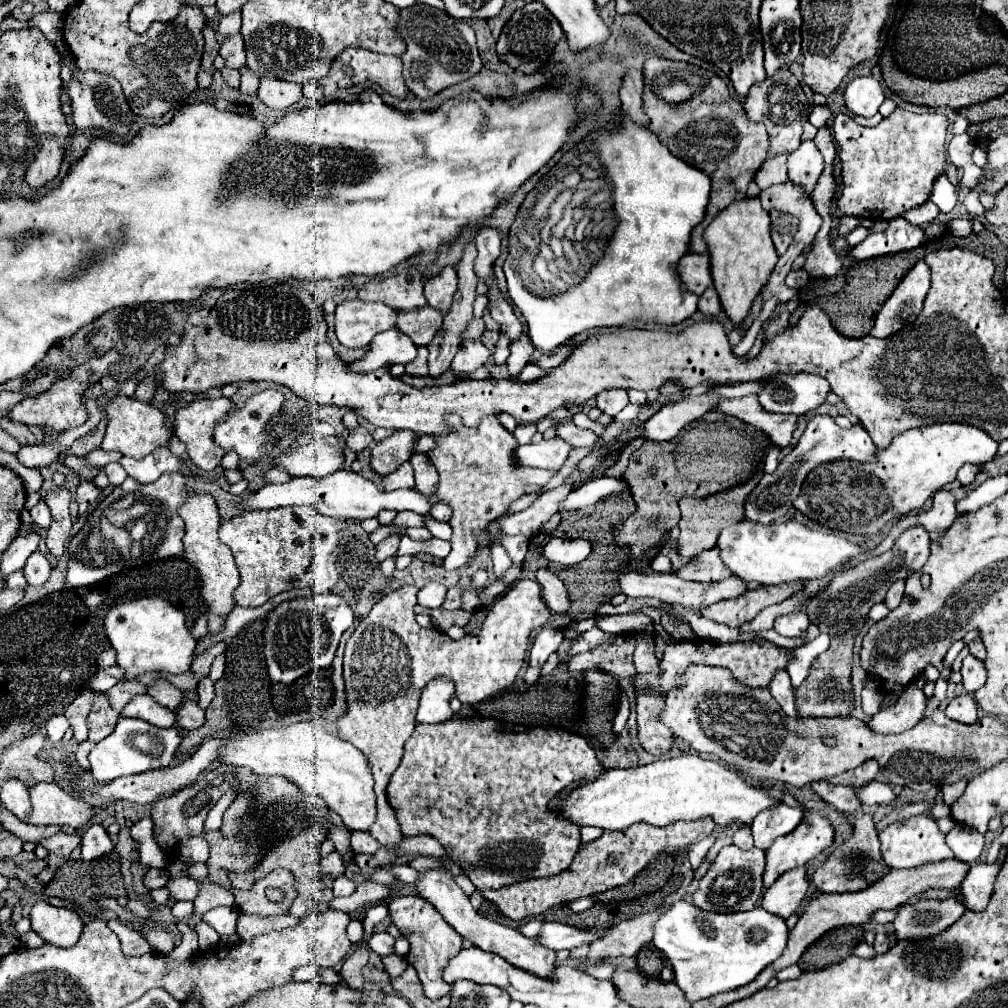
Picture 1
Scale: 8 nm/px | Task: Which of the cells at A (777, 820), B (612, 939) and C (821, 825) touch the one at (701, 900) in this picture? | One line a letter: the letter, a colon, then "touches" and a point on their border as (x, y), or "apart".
A: touches (759, 848)
B: apart
C: touches (764, 870)

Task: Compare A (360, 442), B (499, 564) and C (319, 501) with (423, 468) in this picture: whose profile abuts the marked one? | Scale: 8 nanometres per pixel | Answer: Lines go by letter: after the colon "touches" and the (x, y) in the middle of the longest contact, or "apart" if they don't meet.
A: apart
B: apart
C: touches (420, 492)

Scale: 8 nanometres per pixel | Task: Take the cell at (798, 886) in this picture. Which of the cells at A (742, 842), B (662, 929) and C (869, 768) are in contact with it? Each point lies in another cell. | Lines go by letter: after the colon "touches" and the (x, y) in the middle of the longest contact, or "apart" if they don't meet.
A: apart
B: touches (771, 912)
C: apart

